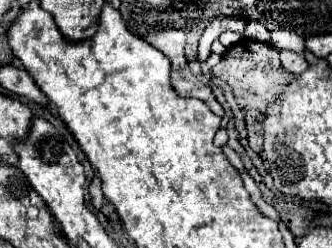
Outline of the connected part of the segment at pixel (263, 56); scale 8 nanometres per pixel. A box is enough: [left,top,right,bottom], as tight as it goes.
[211,38,295,152]

